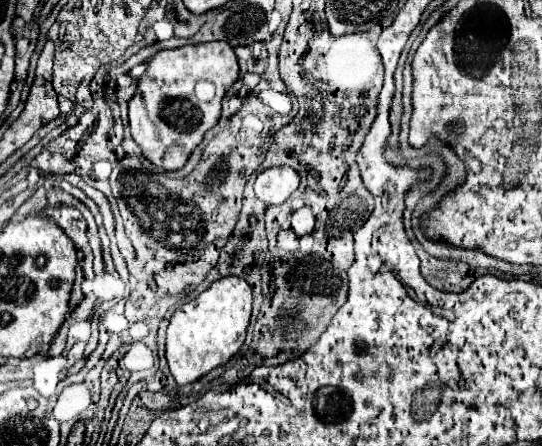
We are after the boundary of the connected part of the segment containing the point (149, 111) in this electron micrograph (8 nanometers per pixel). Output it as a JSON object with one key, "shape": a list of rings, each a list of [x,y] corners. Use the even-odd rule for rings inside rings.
{"shape":[[[215,40],[161,50],[145,66],[147,70],[137,78],[137,90],[127,102],[131,136],[151,164],[163,170],[179,170],[205,132],[217,124],[221,100],[239,78],[237,56],[227,42]]]}

